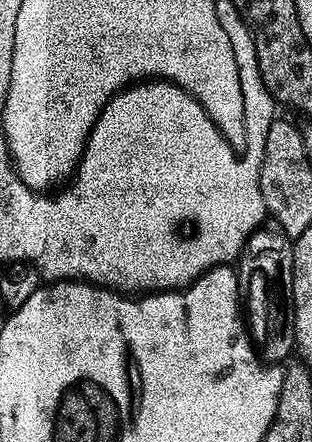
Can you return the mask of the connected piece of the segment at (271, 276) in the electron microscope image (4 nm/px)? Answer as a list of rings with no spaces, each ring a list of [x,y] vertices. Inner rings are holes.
[[[264,225],[249,235],[238,260],[239,274],[246,284],[248,334],[257,352],[268,361],[287,360],[287,355],[293,354],[296,346],[292,296],[292,245],[293,240],[283,231],[272,225]]]

